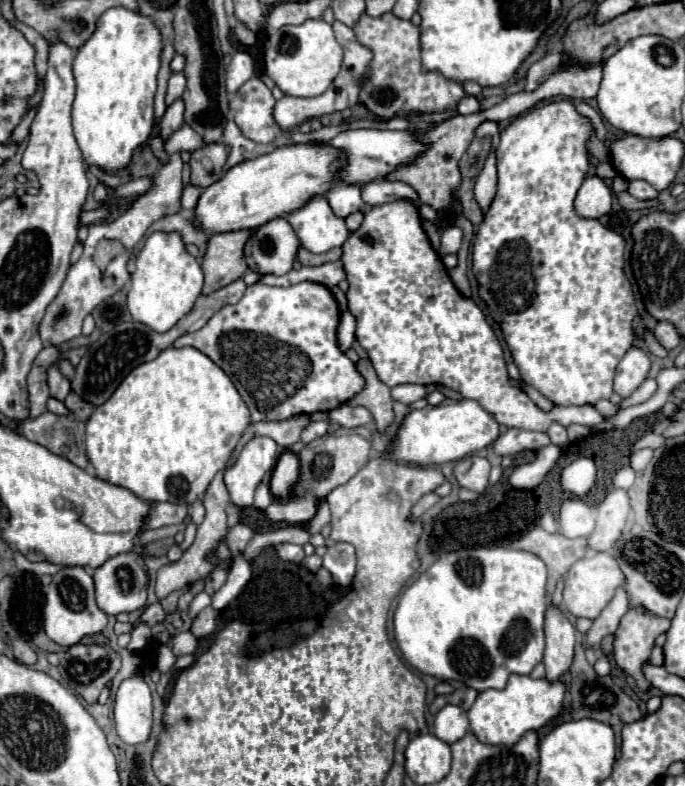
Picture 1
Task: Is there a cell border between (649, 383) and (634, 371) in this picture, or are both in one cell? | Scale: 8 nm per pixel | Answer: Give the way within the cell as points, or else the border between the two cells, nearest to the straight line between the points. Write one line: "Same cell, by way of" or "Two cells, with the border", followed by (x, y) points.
Two cells, with the border (620, 399), (629, 398), (636, 390), (638, 390), (638, 388), (640, 388), (640, 386), (642, 386), (644, 380), (646, 380), (646, 378), (651, 375)

